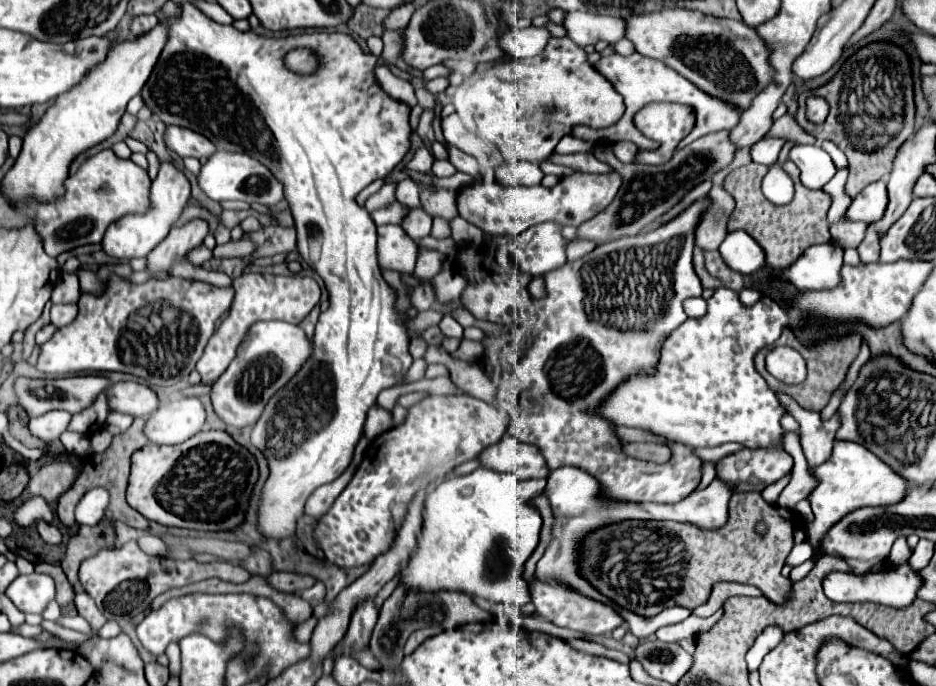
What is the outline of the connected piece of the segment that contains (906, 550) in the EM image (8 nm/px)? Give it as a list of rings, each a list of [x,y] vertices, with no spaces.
[[[898,537],[898,539],[894,541],[894,545],[892,545],[892,551],[890,551],[888,561],[890,561],[892,565],[906,563],[906,561],[910,559],[910,555],[912,555],[912,551],[910,551],[910,547],[908,547],[908,543],[906,543],[906,537]]]

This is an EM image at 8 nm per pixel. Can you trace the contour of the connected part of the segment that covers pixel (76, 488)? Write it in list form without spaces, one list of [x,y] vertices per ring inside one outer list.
[[[134,419],[134,423],[130,425],[128,431],[116,435],[114,441],[112,441],[112,445],[110,445],[104,453],[94,455],[94,457],[84,465],[84,469],[82,469],[80,477],[76,479],[76,483],[60,497],[56,513],[58,513],[60,521],[62,521],[66,527],[76,525],[74,509],[76,509],[80,497],[82,497],[86,491],[90,491],[92,487],[104,485],[104,487],[110,487],[110,491],[112,491],[112,501],[110,501],[108,517],[116,517],[118,521],[122,521],[122,523],[126,523],[126,525],[130,525],[130,527],[136,527],[136,529],[150,529],[150,521],[148,521],[142,513],[134,511],[134,509],[128,505],[128,501],[126,501],[126,487],[128,487],[128,473],[130,473],[130,457],[132,457],[132,453],[136,453],[136,451],[142,449],[144,445],[150,445],[150,441],[144,439],[144,421],[146,421],[146,419]]]

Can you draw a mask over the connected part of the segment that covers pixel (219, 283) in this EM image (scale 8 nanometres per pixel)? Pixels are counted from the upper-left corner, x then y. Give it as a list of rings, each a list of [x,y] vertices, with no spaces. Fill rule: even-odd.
[[[194,219],[184,227],[174,227],[168,233],[168,237],[148,255],[146,271],[150,273],[168,271],[170,275],[184,279],[198,279],[216,287],[230,286],[232,280],[225,273],[194,269],[194,263],[188,261],[188,253],[200,247],[206,235],[208,235],[208,225],[206,221],[200,219]]]

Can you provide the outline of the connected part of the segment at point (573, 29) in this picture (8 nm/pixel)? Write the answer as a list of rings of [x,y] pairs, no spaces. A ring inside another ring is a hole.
[[[566,13],[562,27],[566,29],[566,37],[576,41],[576,45],[580,45],[580,47],[594,45],[594,43],[598,43],[598,39],[614,43],[624,37],[624,21],[622,19],[604,17],[604,15],[596,15],[596,13]]]

